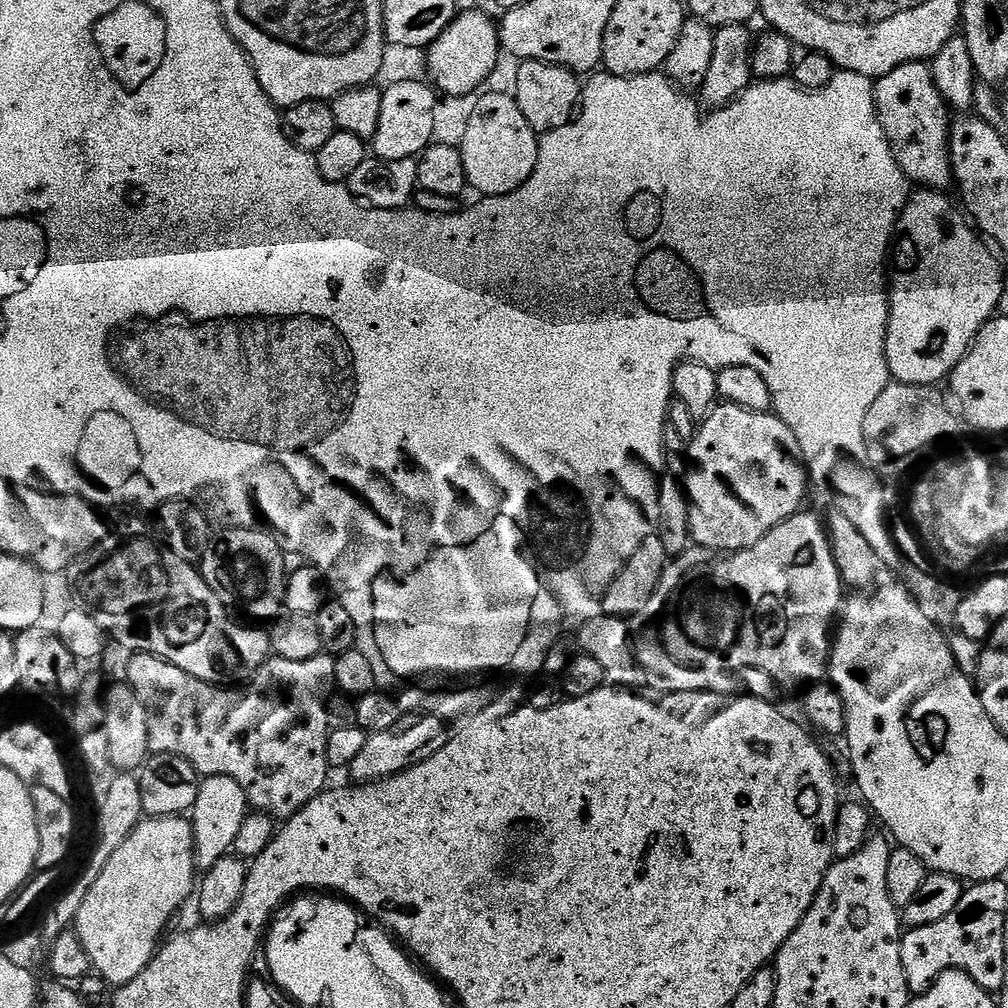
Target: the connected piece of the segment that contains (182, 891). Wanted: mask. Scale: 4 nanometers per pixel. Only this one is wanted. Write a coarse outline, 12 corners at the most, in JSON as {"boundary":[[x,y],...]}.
{"boundary":[[154,816],[76,911],[112,986],[148,970],[197,883],[191,819]]}

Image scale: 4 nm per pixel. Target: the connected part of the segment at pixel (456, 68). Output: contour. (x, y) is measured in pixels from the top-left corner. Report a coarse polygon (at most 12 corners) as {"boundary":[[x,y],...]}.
{"boundary":[[461,11],[428,45],[444,96],[485,87],[502,57],[497,21]]}

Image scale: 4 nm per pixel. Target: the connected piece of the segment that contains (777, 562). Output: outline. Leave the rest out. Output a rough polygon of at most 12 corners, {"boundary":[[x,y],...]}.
{"boundary":[[823,519],[689,572],[680,664],[828,676],[846,585]]}

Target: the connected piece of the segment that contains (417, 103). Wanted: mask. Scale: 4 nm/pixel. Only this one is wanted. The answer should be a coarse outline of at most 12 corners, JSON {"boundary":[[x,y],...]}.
{"boundary":[[424,80],[383,89],[370,141],[377,160],[433,143],[438,92]]}

